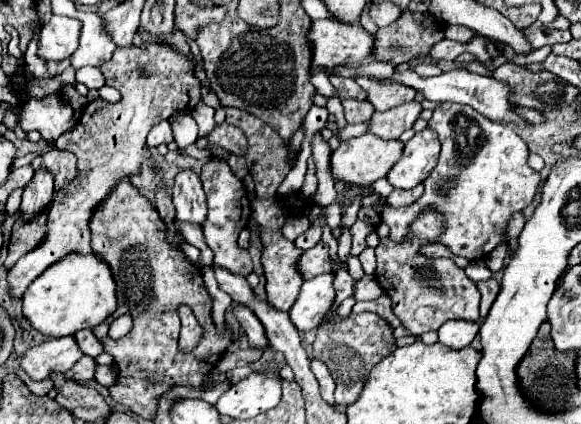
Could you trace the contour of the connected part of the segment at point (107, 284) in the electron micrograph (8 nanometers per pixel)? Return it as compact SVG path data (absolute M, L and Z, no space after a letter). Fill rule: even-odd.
M71 253L63 261L45 269L23 293L23 315L43 335L65 337L79 329L93 329L117 309L115 279L109 265L95 253Z

